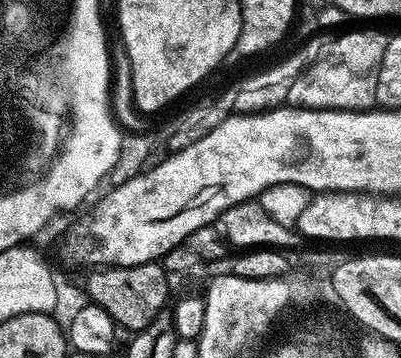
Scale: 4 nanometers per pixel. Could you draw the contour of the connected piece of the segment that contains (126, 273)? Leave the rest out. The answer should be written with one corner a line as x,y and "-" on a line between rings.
146,262
145,264
137,264
136,266
112,266
110,268
95,268
90,271
91,274
85,283
86,297
92,303
99,305
112,318
116,327
123,326
130,332
138,332
156,317
164,313
163,305
167,302
167,280
169,274
163,269
159,262

